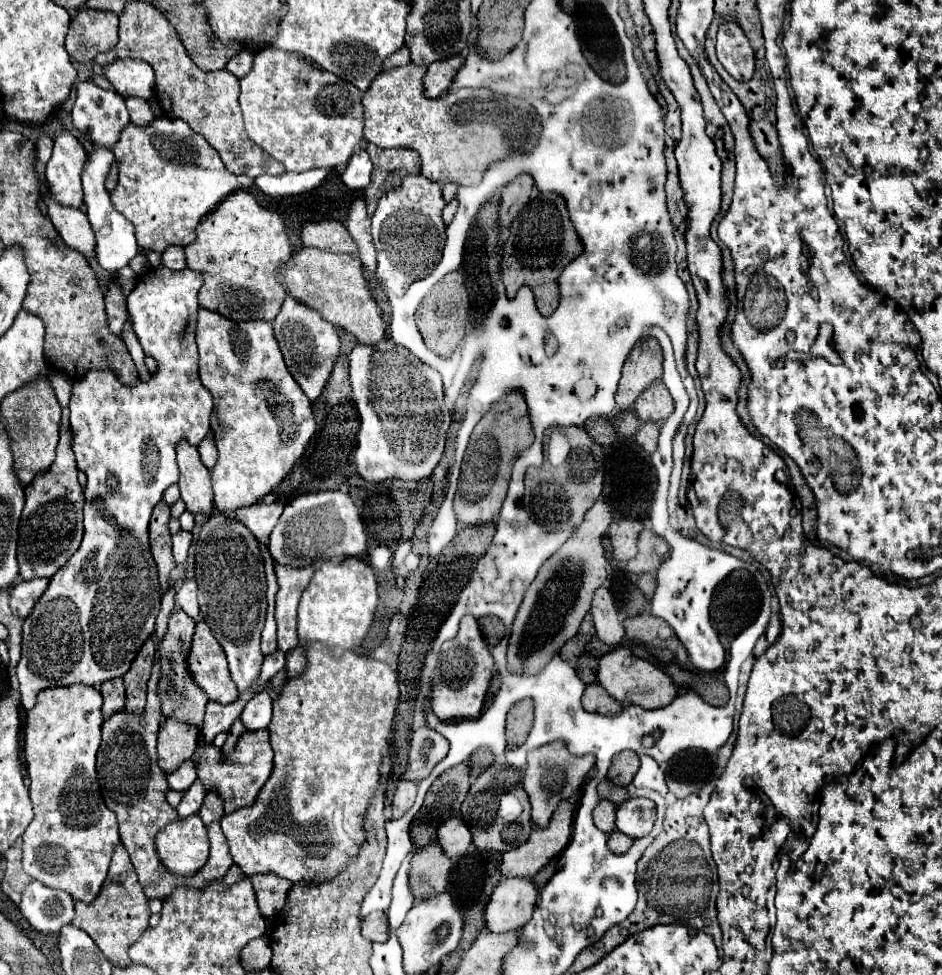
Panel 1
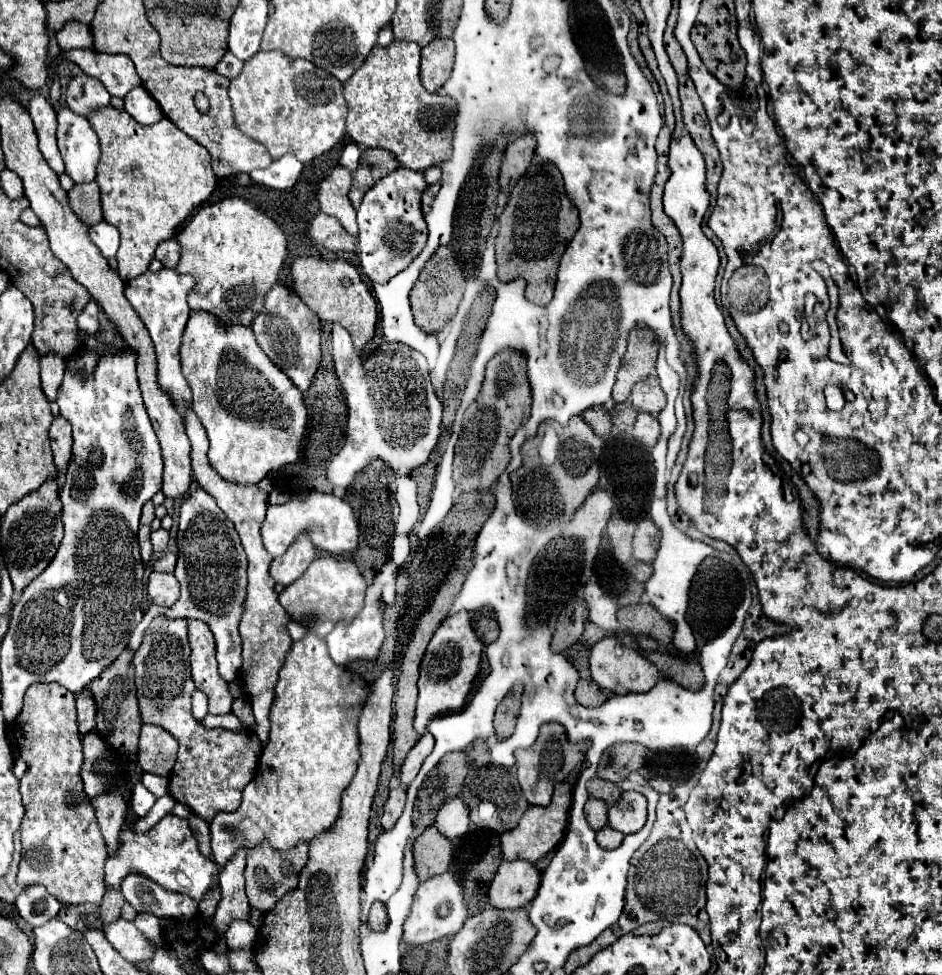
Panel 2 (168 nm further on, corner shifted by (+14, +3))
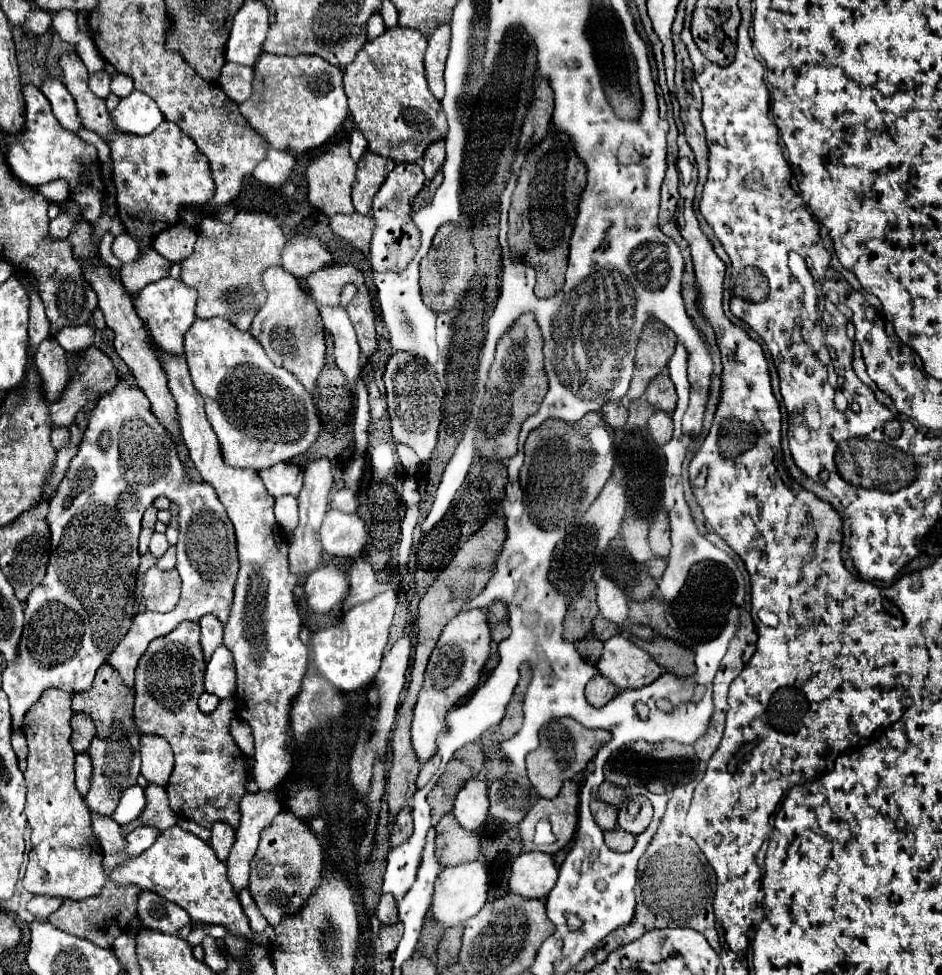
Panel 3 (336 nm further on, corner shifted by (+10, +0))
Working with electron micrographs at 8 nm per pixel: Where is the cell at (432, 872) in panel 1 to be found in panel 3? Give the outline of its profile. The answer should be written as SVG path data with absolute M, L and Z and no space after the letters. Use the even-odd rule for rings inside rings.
M446 813L436 825L436 855L444 867L458 865L482 855L480 835L464 829L452 813Z

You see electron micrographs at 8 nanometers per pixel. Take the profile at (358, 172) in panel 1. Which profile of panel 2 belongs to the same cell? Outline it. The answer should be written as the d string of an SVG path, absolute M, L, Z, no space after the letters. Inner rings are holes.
M348 144L342 152L342 158L340 158L340 166L346 168L348 172L354 172L358 168L358 158L362 154L362 148L358 144Z

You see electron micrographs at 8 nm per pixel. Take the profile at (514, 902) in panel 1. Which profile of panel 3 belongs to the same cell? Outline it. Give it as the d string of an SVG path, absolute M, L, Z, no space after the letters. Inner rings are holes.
M542 851L520 853L512 863L510 891L528 899L544 899L558 879L554 855Z

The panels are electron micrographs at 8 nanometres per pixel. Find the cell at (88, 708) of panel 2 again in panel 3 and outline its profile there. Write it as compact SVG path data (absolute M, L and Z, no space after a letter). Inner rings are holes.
M74 713L70 725L72 725L70 743L74 753L86 753L94 737L94 723L90 723L90 719L86 719L82 713Z

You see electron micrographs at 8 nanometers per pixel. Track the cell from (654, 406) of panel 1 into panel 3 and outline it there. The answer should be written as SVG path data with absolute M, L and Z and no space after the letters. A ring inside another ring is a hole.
M660 373L660 375L650 383L650 387L646 389L646 401L648 401L654 409L658 409L658 411L664 411L664 413L668 413L668 415L674 413L678 395L676 395L676 389L674 389L672 379L670 379L666 373Z

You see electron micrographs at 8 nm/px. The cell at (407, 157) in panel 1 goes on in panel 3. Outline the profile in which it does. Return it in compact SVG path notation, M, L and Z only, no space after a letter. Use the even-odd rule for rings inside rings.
M366 151L358 161L356 181L352 185L352 201L358 213L368 215L372 209L372 199L380 185L384 183L386 175L394 169L394 161L386 159L382 155Z

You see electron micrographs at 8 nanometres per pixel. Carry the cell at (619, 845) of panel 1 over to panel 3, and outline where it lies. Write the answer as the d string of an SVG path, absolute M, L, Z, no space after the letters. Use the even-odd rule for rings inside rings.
M612 829L612 831L606 831L604 833L604 839L606 839L606 845L614 851L630 851L636 843L636 837L632 833L626 833L622 829Z

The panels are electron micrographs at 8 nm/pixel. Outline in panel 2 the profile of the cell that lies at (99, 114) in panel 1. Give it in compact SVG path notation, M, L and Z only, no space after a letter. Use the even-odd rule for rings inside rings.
M82 74L68 82L66 104L72 112L88 118L94 110L106 108L110 104L110 94L100 80Z

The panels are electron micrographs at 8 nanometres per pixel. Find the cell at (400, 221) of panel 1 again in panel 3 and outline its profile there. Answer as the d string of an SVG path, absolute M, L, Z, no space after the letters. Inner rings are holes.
M400 163L396 165L386 181L382 183L378 195L374 195L374 205L372 205L372 215L376 219L374 227L374 237L372 237L372 269L374 271L386 271L394 269L400 271L410 263L414 257L414 251L418 251L418 229L414 227L410 219L410 199L424 187L426 175L418 163Z

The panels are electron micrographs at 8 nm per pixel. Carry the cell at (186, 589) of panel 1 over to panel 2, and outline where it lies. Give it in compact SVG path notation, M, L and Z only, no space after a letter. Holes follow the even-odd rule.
M152 572L148 580L148 596L156 606L170 608L180 598L180 584L174 574L158 574Z

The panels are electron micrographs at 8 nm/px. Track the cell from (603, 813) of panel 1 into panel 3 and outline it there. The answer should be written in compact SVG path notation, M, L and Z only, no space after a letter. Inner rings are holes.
M594 801L590 805L590 809L592 809L592 815L594 815L596 823L604 831L610 831L610 829L616 829L618 827L618 807L606 805L604 801Z

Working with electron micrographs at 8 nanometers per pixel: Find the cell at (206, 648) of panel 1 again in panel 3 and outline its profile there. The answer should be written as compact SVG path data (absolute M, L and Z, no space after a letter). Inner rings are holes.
M204 615L200 619L200 627L202 627L202 649L204 649L204 657L208 661L208 657L222 645L222 623L214 617L214 615Z

